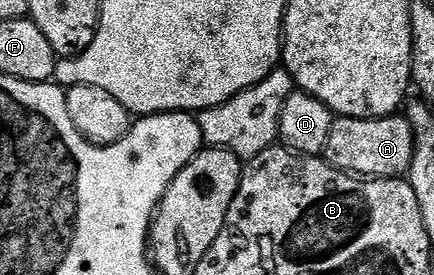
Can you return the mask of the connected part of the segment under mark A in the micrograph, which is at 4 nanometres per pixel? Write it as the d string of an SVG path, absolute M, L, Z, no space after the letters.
M337 116L330 127L330 139L322 154L336 169L357 177L399 177L407 174L414 157L412 128L407 116L342 117Z

